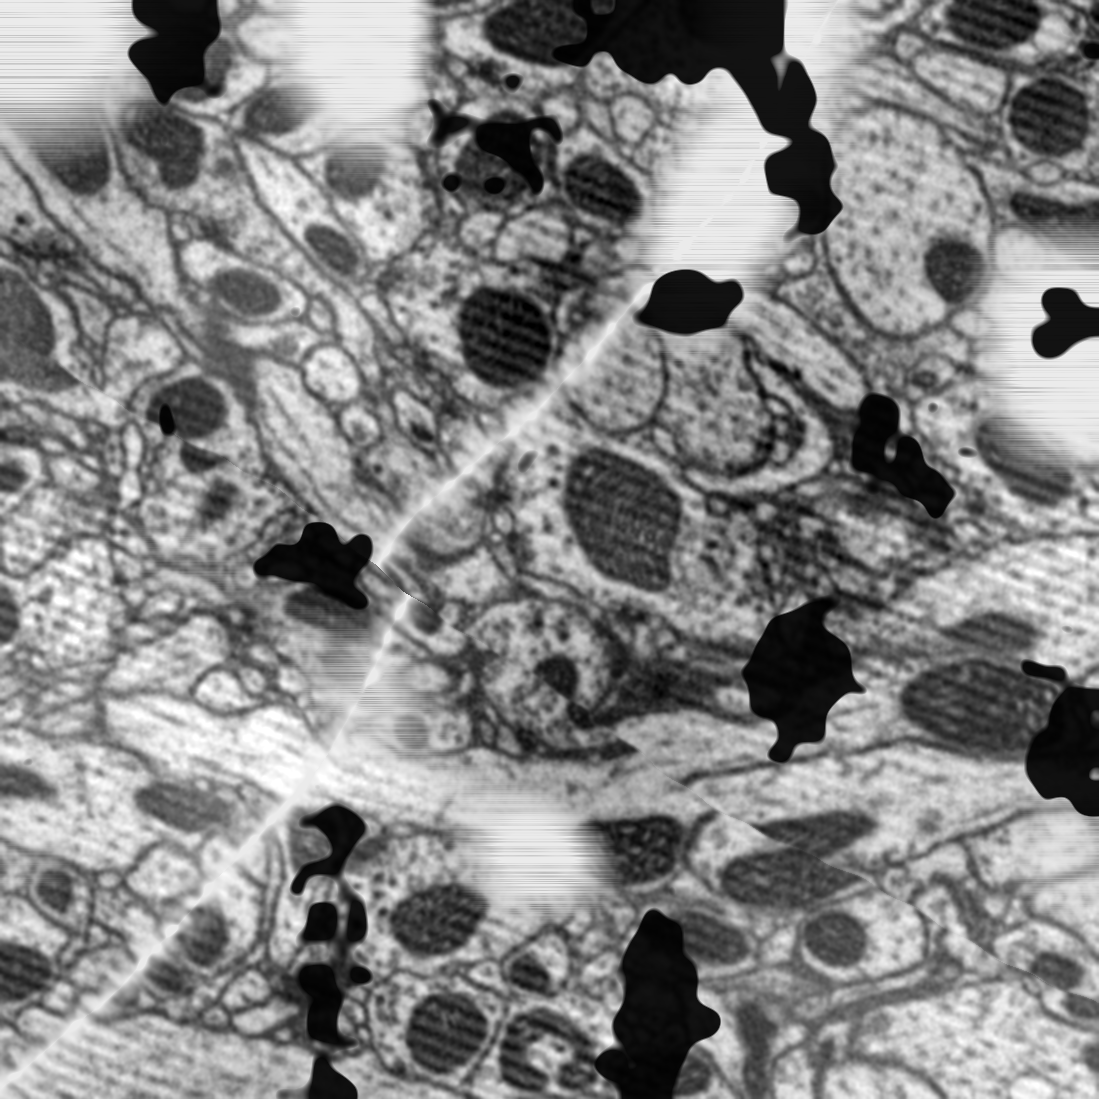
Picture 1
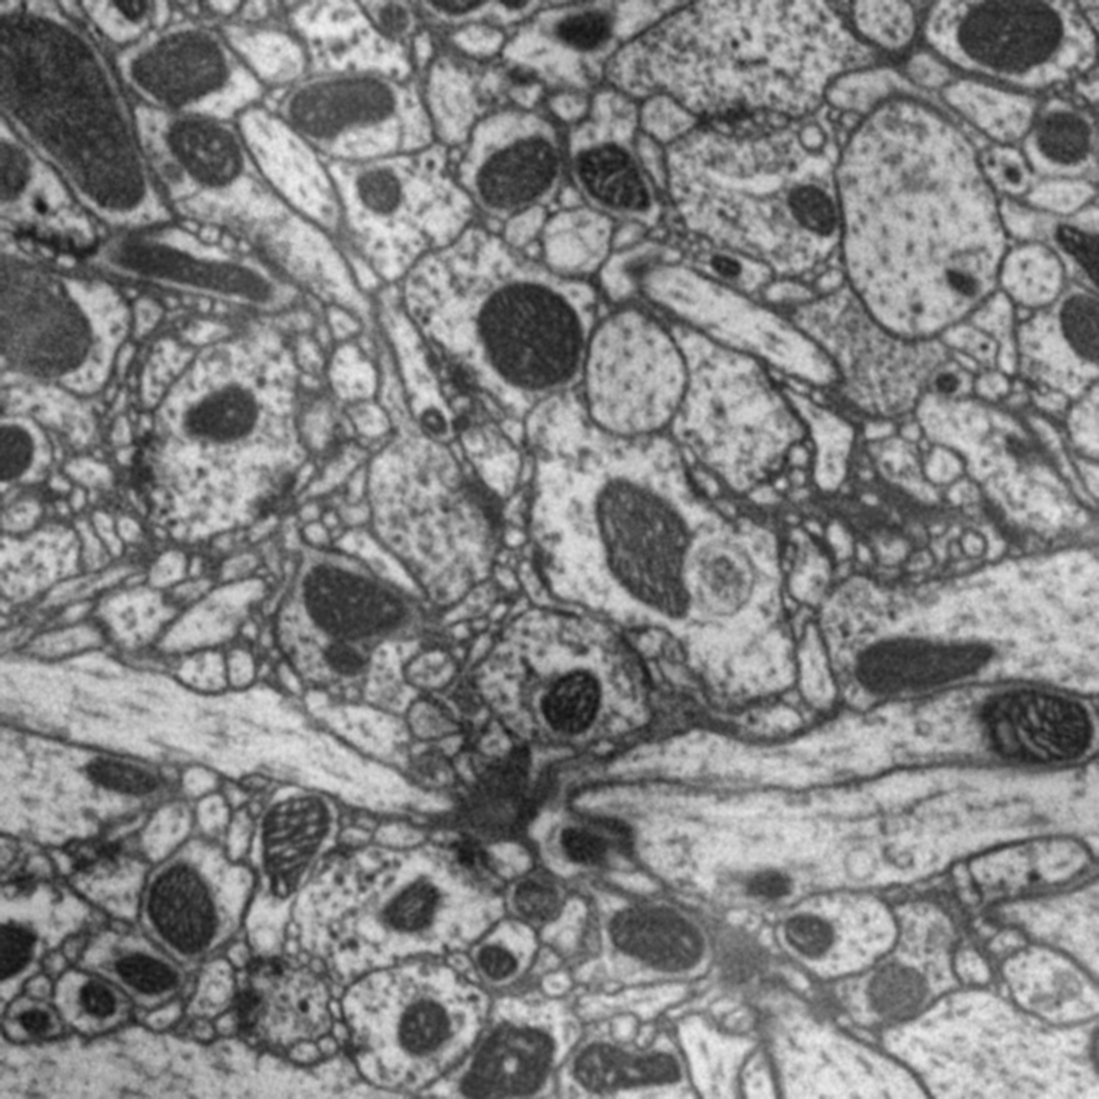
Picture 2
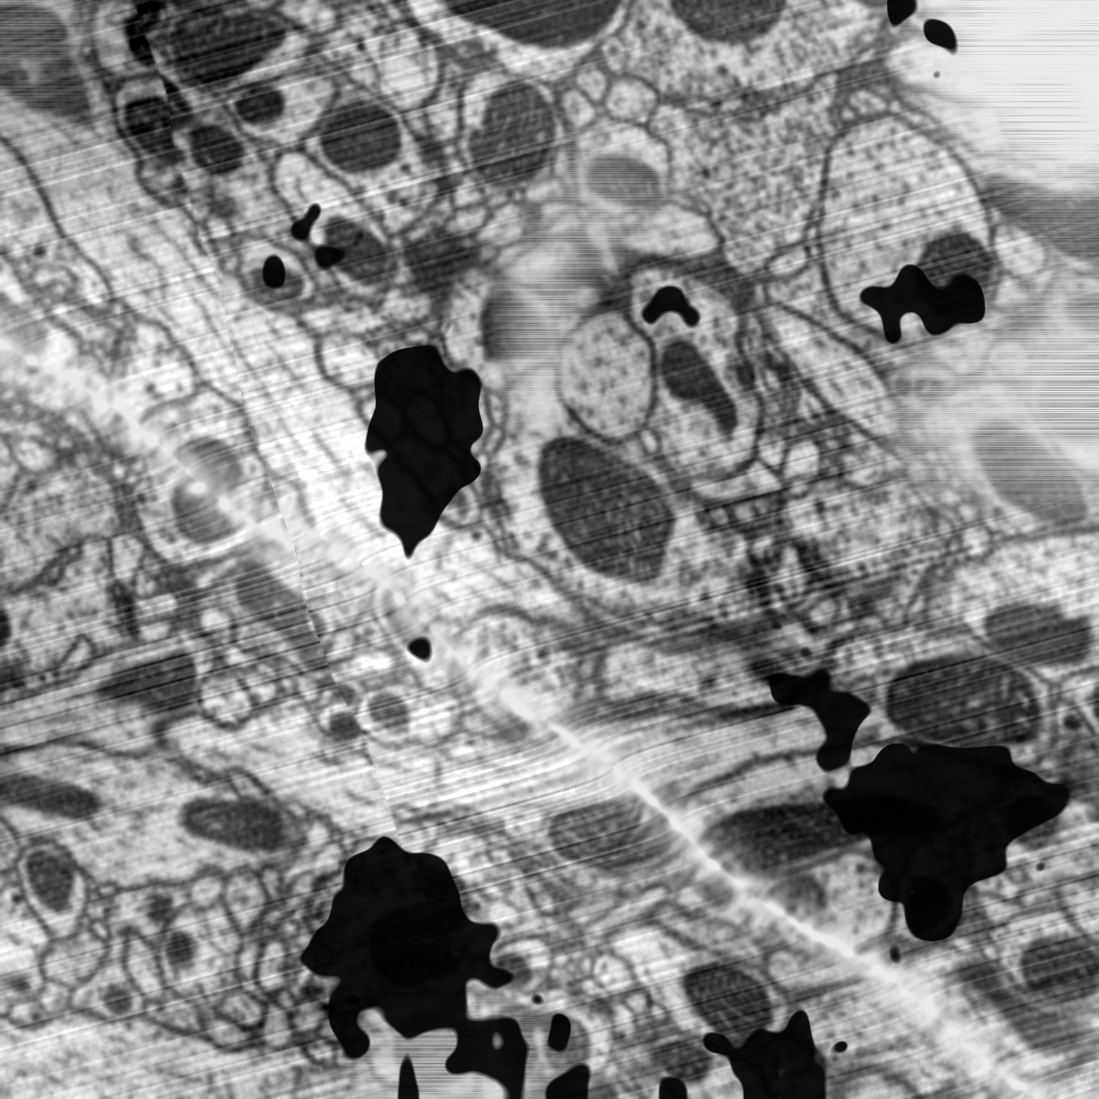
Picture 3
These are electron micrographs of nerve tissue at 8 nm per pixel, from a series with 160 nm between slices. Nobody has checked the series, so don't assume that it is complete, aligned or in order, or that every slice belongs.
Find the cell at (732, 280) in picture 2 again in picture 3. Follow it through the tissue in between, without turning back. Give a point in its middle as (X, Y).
(677, 234)

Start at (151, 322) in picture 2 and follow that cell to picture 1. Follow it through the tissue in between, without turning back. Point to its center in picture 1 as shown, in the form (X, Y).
(96, 315)

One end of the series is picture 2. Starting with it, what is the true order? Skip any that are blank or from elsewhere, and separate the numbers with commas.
2, 1, 3

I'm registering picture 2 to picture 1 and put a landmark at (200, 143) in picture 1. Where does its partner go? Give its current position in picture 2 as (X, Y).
(224, 148)

